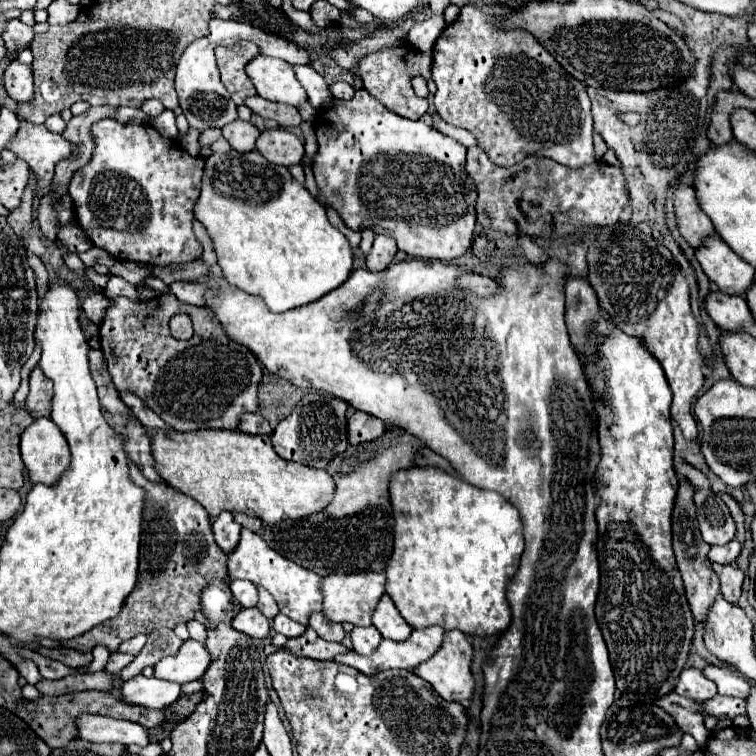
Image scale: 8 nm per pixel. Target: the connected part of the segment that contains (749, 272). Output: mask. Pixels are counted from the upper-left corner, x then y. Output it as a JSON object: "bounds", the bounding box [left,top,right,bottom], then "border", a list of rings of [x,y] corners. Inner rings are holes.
{"bounds":[695,234,755,296],"border":[[[719,234],[707,236],[703,244],[695,250],[695,256],[703,272],[709,276],[711,282],[715,282],[721,292],[743,296],[753,284],[755,270],[751,268],[751,264],[741,260],[741,256],[737,256],[721,240]]]}

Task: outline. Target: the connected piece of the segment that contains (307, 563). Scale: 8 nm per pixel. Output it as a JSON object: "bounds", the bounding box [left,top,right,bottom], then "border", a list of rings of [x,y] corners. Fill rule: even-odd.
{"bounds":[235,428,421,574],"border":[[[401,428],[387,430],[377,442],[349,446],[325,468],[335,480],[335,494],[329,506],[303,520],[287,520],[275,526],[265,526],[259,518],[235,514],[235,520],[259,534],[275,552],[297,562],[299,566],[319,574],[347,574],[373,570],[383,572],[393,548],[393,508],[389,502],[387,482],[393,472],[413,466],[415,448],[421,442],[405,434]]]}

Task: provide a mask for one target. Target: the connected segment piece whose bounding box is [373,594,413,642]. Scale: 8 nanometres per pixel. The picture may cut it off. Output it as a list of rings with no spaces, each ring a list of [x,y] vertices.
[[[383,594],[375,614],[373,614],[373,626],[381,632],[383,638],[391,638],[391,640],[407,640],[409,634],[413,632],[413,628],[403,620],[403,616],[399,614],[399,610],[395,608],[393,600]]]

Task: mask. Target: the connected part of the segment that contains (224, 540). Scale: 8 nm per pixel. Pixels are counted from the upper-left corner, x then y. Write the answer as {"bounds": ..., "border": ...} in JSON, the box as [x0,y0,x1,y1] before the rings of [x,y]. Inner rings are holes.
{"bounds":[213,512,241,554],"border":[[[221,512],[215,522],[213,522],[213,534],[215,534],[215,542],[217,546],[229,554],[235,546],[237,546],[237,540],[239,540],[239,532],[241,532],[241,526],[233,520],[233,514],[231,512]]]}

